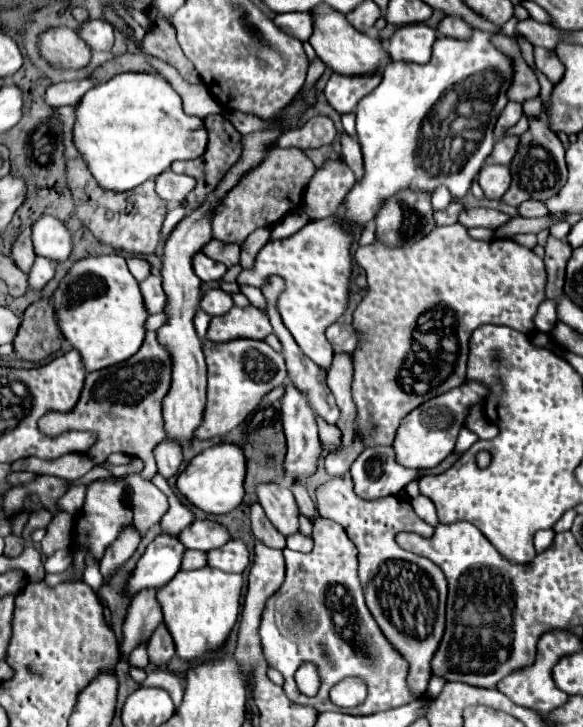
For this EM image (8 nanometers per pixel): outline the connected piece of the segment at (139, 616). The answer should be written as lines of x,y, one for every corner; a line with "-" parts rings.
146,588
134,596
126,614
124,642
120,646
124,656
130,654
138,644
148,642
154,628
162,622
162,608
156,600
156,592
156,588

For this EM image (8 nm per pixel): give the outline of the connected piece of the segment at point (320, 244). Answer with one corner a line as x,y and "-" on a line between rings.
338,214
310,220
300,232
284,240
270,240
256,256
252,270
242,270
236,278
240,286
262,288
268,276
280,276
284,290
278,296
276,308
284,326
294,336
300,350
318,366
332,364
330,344
324,336
326,328
340,318
348,306
348,286
352,276
352,248
354,236
346,232

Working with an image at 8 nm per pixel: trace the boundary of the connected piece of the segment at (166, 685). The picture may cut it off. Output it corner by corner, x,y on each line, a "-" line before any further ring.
164,668
154,670
154,672
148,672
146,680
140,682
140,686
160,686
160,688
164,688
164,690
172,696
172,700
174,700
176,706
182,704
184,688
182,688
180,676
176,676
174,672
168,672
168,670
164,670

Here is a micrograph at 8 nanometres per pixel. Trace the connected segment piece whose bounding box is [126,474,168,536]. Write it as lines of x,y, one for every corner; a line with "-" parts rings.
132,474
126,480
132,486
134,526
144,536
168,512
168,498
152,482
142,480
138,474

